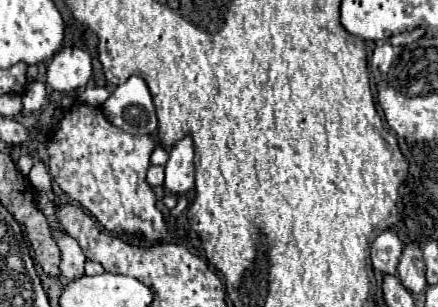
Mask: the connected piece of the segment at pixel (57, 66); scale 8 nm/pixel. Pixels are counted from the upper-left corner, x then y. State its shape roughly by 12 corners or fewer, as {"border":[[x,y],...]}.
{"border":[[62,47],[46,81],[54,91],[74,93],[92,79],[92,57]]}

